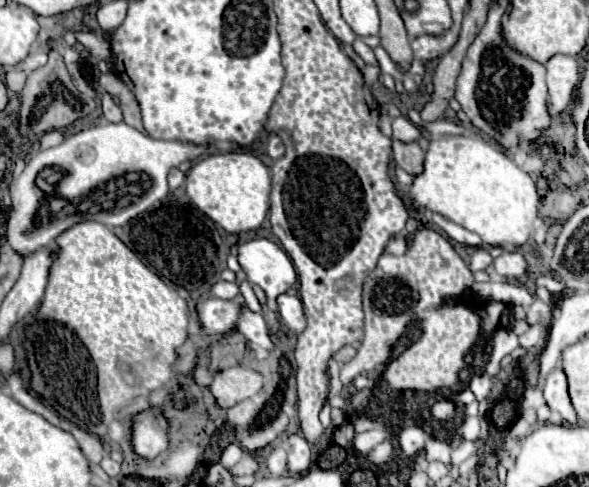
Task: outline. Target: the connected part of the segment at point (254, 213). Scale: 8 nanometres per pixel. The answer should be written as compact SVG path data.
M246 152L208 154L194 162L186 174L186 196L200 212L230 234L256 230L268 214L270 172L256 156Z

